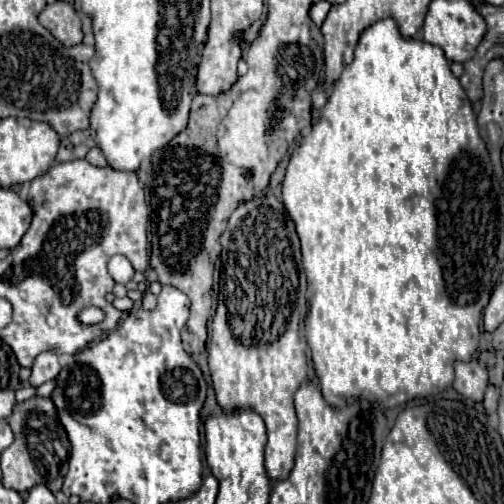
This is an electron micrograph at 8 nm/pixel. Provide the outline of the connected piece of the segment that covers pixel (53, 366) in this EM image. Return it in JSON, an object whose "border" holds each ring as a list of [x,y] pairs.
{"border":[[[56,350],[42,352],[42,354],[34,360],[30,384],[32,384],[32,386],[40,386],[40,384],[44,384],[44,382],[56,378],[60,370],[62,370],[62,366],[60,366],[60,362],[58,362]]]}

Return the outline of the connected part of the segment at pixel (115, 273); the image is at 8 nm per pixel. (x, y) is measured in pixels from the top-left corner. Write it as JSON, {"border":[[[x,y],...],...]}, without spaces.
{"border":[[[128,262],[128,266],[110,266],[108,270],[110,270],[110,276],[116,282],[122,282],[122,284],[126,284],[128,280],[132,280],[132,276],[134,276],[134,268],[130,266],[130,262]]]}

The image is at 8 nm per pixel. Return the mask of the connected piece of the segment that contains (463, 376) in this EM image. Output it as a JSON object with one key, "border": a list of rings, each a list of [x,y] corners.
{"border":[[[458,362],[456,364],[456,378],[454,378],[454,390],[472,400],[472,402],[482,402],[484,392],[488,388],[488,376],[486,370],[476,362]]]}

